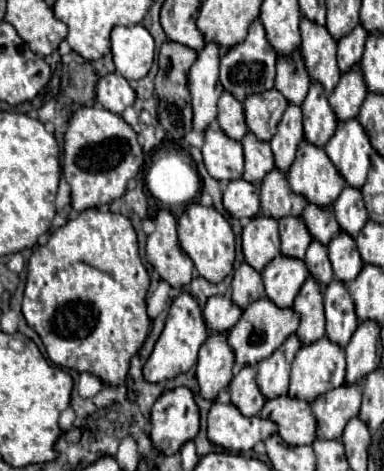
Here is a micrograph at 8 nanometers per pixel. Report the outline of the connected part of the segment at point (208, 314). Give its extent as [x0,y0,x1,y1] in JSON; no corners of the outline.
[203,295,241,331]

